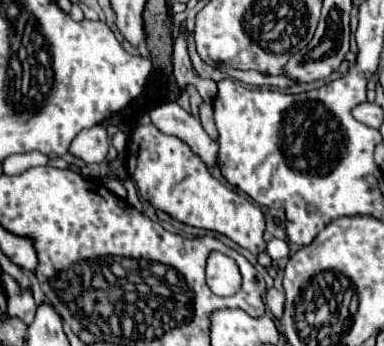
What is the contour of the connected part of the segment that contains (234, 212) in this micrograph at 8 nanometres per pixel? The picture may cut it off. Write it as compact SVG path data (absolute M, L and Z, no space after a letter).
M139 125L131 135L127 155L129 175L135 179L139 193L155 209L185 225L217 231L255 257L265 251L265 219L261 209L247 197L239 197L235 191L211 177L205 163L191 151L187 143L177 137L163 135L155 125Z

